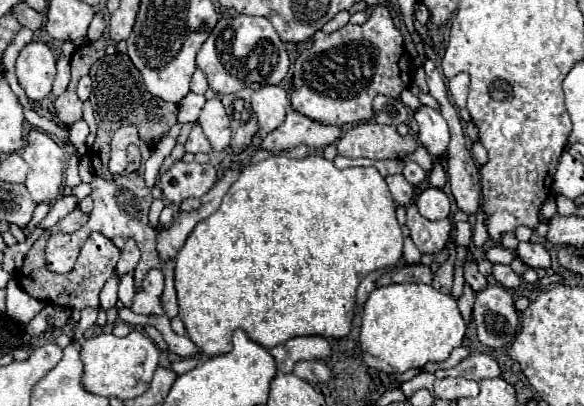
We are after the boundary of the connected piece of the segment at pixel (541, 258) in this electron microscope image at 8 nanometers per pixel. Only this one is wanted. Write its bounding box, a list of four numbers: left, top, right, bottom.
[516,241,550,269]

